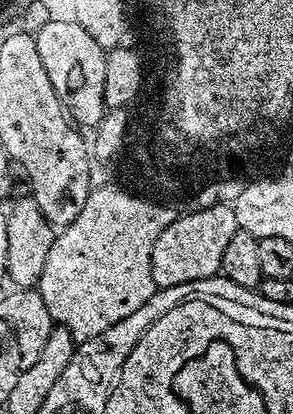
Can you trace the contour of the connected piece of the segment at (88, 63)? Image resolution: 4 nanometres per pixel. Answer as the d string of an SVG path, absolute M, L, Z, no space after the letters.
M49 19L35 36L39 59L43 59L43 68L47 70L47 79L51 79L51 87L55 87L55 95L64 105L72 124L82 130L96 130L107 112L104 103L104 83L107 79L106 50L101 49L95 39L74 19Z

